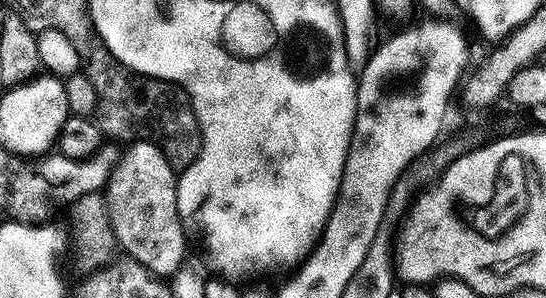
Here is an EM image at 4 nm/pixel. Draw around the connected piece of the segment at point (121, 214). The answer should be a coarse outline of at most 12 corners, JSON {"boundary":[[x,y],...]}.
{"boundary":[[137,139],[104,195],[119,249],[154,276],[183,267],[178,176]]}

